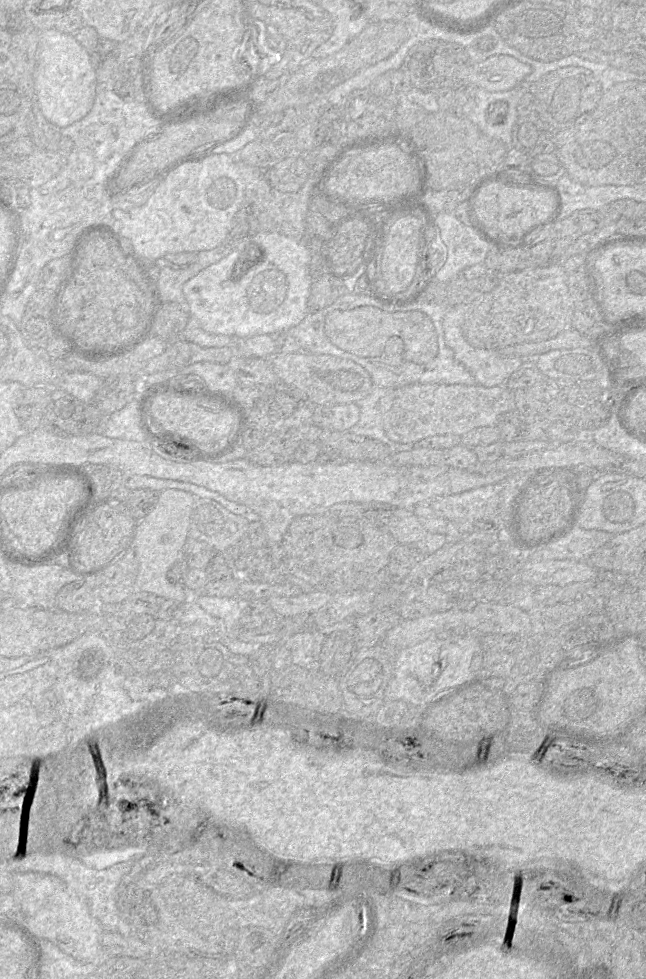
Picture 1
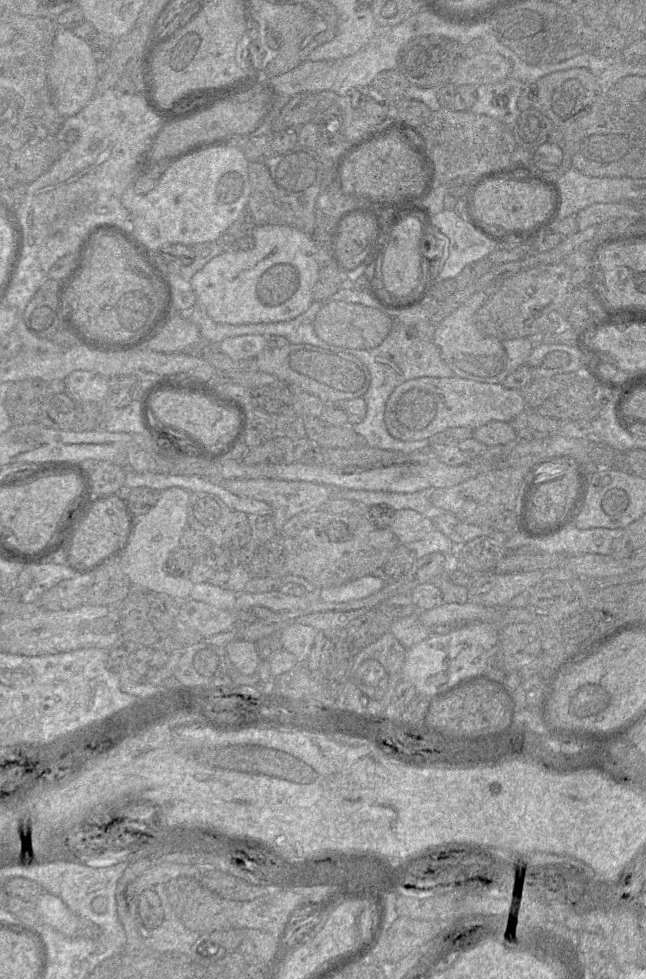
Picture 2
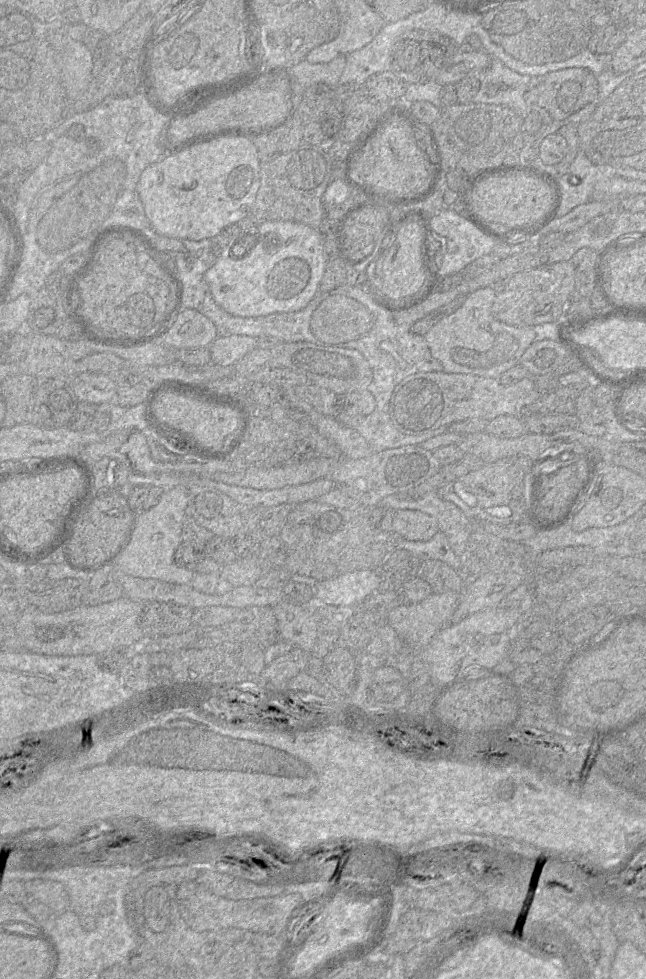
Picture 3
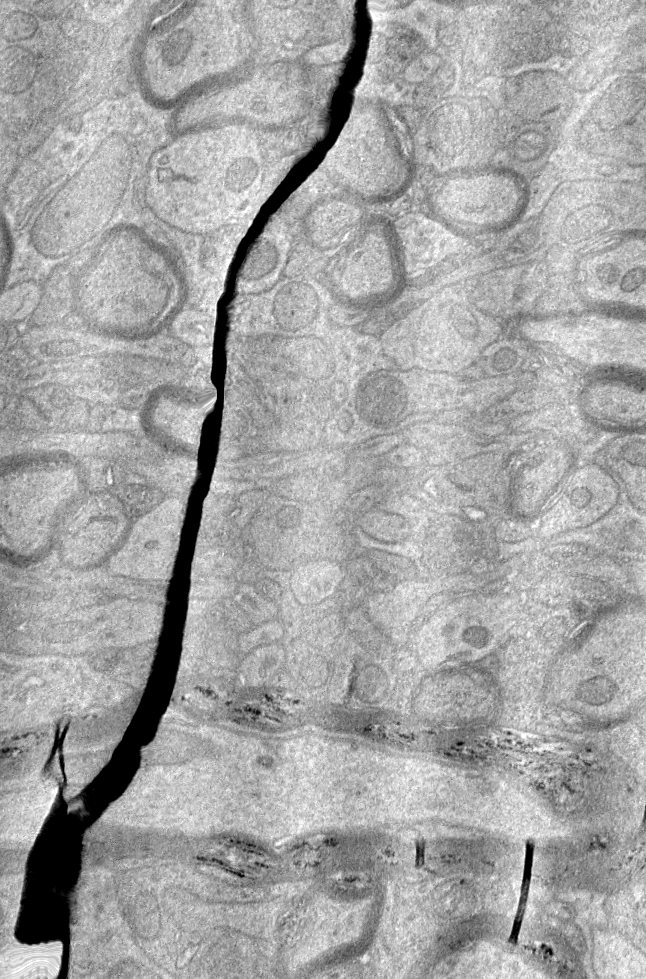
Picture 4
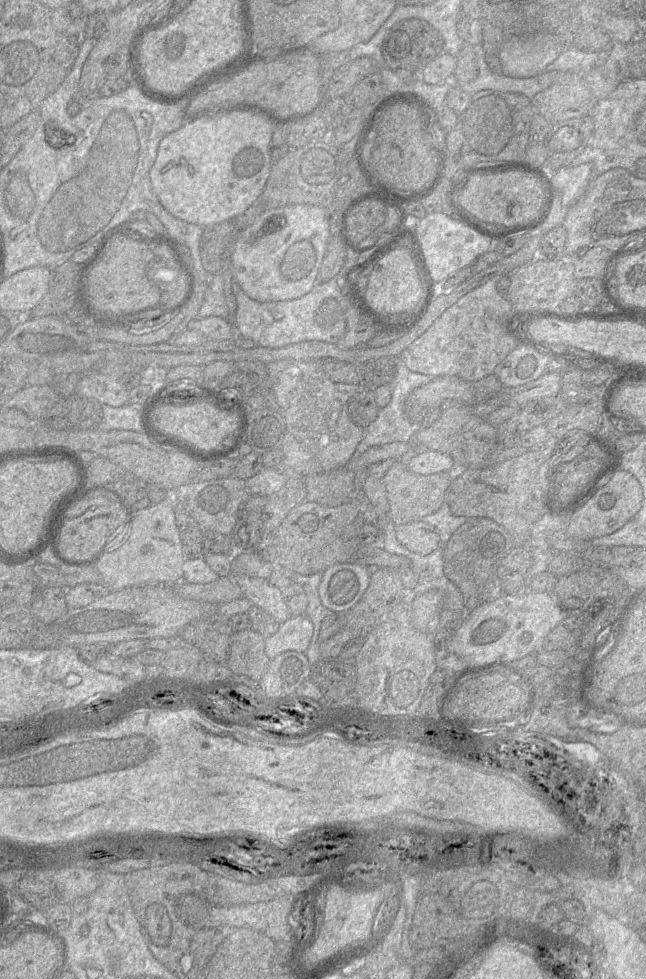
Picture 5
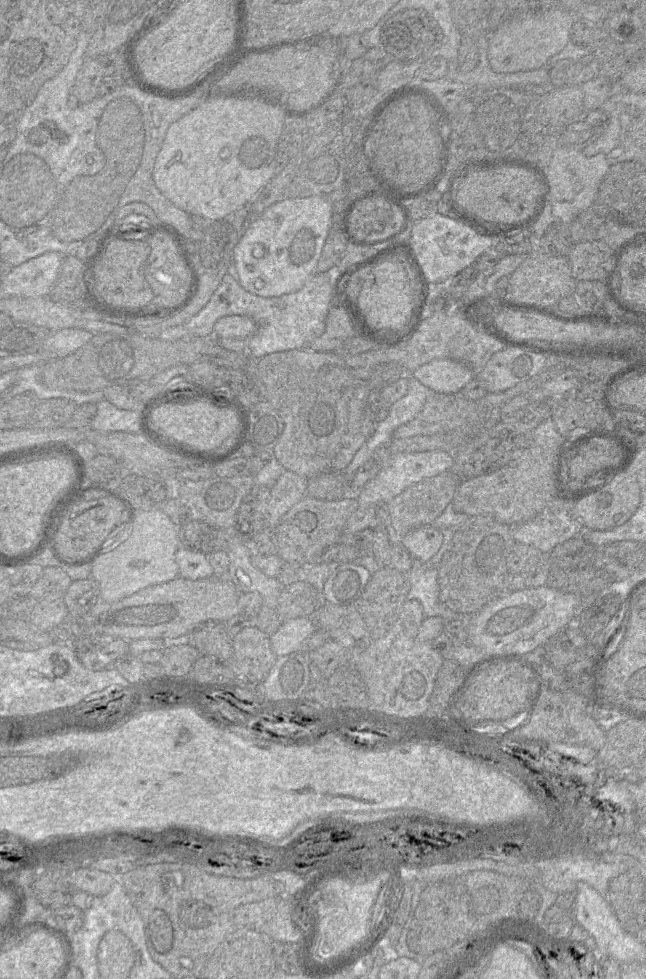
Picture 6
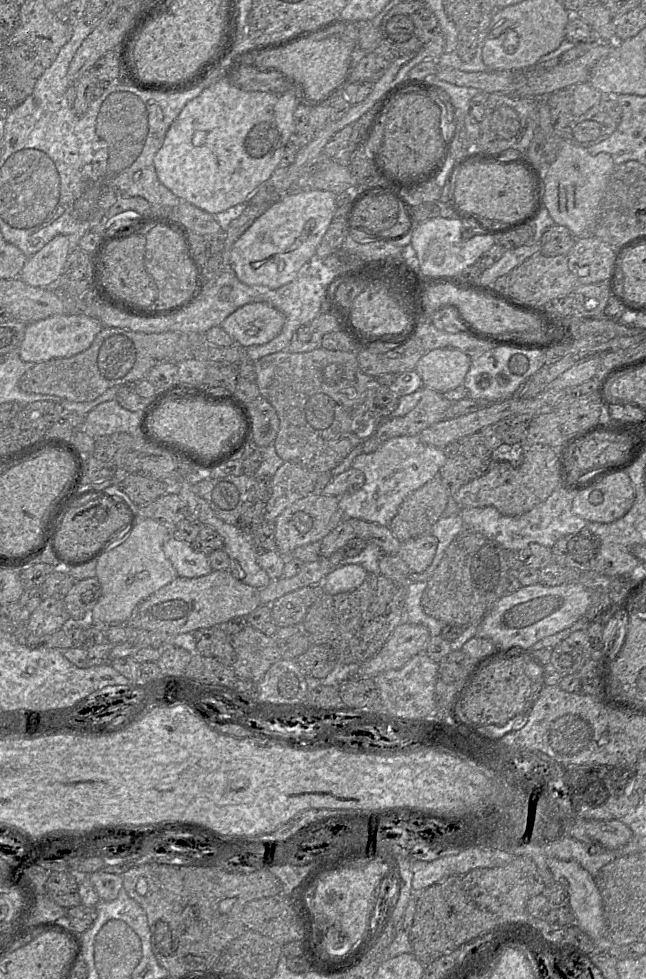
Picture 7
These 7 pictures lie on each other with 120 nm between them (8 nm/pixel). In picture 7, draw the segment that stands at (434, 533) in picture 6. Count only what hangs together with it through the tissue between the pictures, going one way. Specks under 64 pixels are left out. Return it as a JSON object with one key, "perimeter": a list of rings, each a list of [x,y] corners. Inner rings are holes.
{"perimeter":[[[431,533],[402,542],[401,556],[409,572],[424,572],[431,565],[437,546],[438,540]]]}

